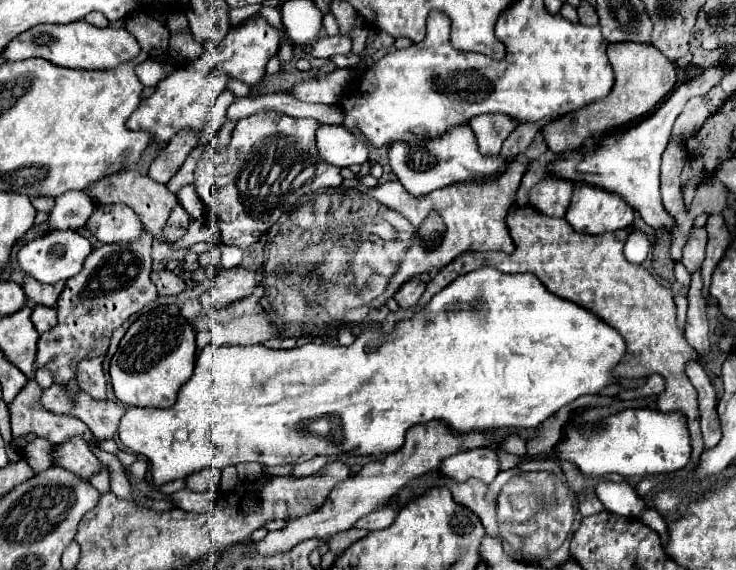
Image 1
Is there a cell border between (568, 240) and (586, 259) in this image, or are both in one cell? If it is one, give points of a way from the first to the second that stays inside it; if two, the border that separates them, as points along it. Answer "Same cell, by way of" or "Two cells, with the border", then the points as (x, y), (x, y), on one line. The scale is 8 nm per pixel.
Same cell, by way of (576, 247)

